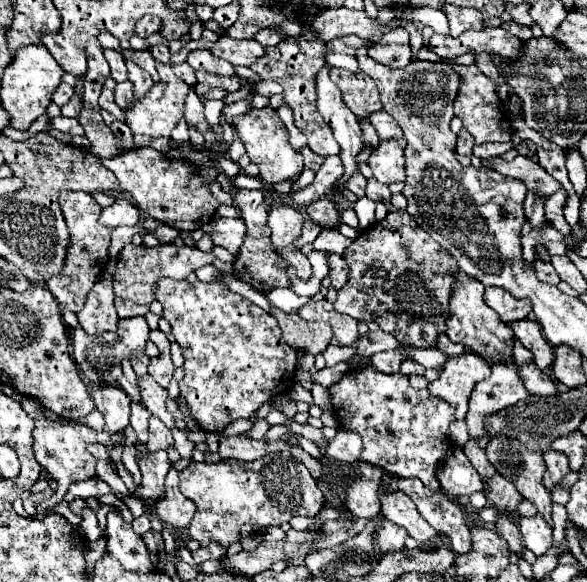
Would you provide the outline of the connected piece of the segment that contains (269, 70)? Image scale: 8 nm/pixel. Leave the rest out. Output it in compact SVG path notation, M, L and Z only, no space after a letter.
M287 38L281 40L277 46L273 48L265 48L263 58L259 58L255 62L255 66L251 66L253 72L257 72L263 80L277 80L283 86L283 98L285 102L293 108L293 118L295 118L295 126L307 136L307 146L317 152L319 156L327 158L327 156L335 156L339 154L339 144L333 138L331 126L327 126L321 118L321 114L315 108L317 102L317 90L315 90L315 78L317 72L325 66L325 42L323 40L299 40L299 38Z

